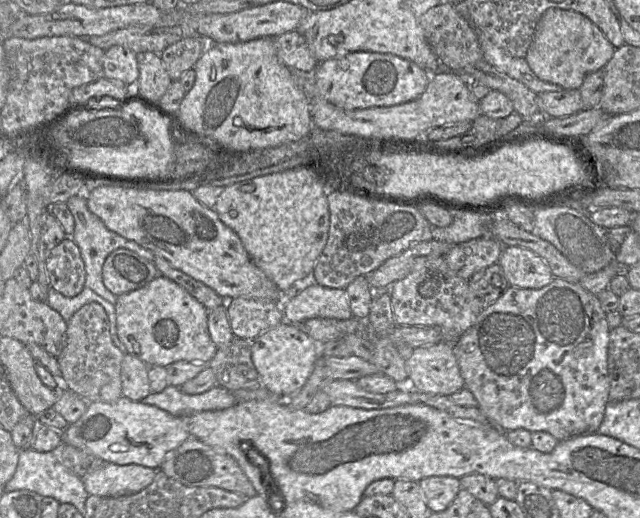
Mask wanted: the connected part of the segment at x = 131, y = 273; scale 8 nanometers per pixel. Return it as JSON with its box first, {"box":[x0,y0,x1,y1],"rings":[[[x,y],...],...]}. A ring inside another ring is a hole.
{"box":[102,248,158,296],"rings":[[[125,248],[111,252],[102,267],[103,283],[116,296],[143,287],[158,273],[152,261]]]}

